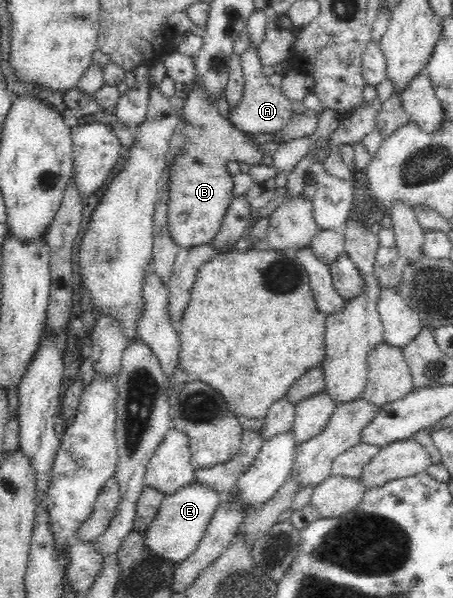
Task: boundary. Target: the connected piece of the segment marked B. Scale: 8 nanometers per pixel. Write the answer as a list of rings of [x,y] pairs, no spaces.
[[[201,83],[191,85],[180,113],[180,118],[187,123],[183,131],[187,140],[167,170],[167,176],[172,180],[168,228],[173,241],[182,249],[211,243],[220,233],[223,217],[234,199],[234,177],[228,172],[228,162],[262,165],[265,156],[262,143],[235,128],[222,117],[214,103]]]

